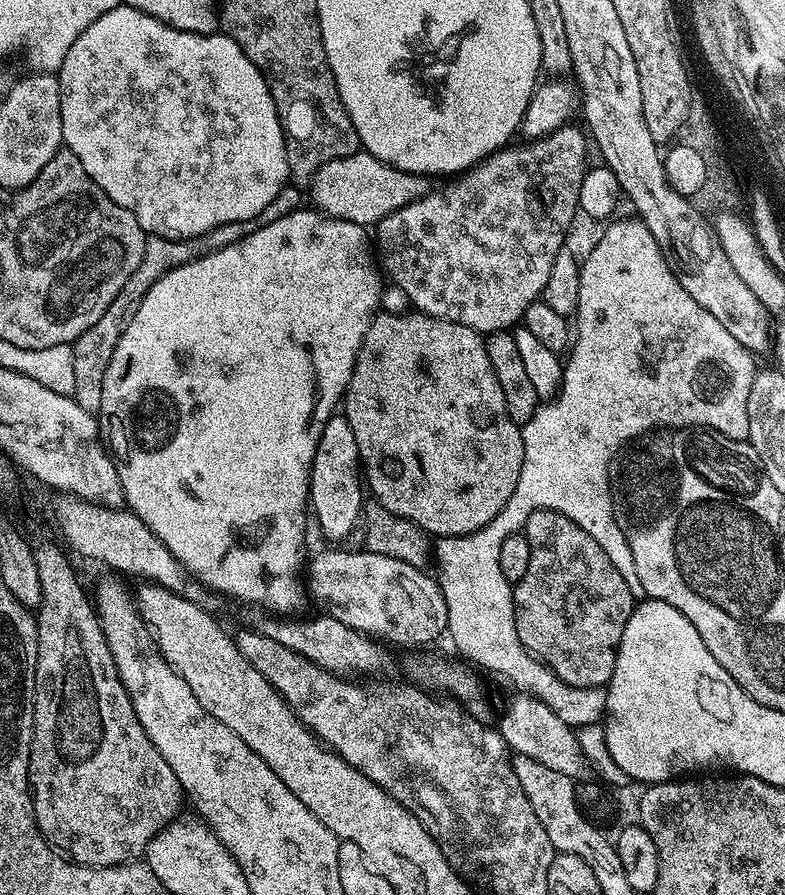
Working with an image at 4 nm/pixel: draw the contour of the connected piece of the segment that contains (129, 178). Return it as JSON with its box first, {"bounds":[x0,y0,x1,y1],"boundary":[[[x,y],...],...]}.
{"bounds":[58,2,290,240],"boundary":[[[126,2],[120,3],[114,10],[106,10],[98,22],[90,22],[78,38],[74,38],[74,46],[66,50],[66,58],[58,73],[60,82],[60,105],[62,106],[63,147],[82,162],[86,174],[94,178],[94,182],[118,206],[130,210],[134,218],[144,227],[145,233],[170,238],[171,240],[193,240],[195,236],[206,234],[218,226],[226,226],[230,222],[246,222],[253,220],[289,183],[290,173],[286,158],[286,142],[284,131],[278,118],[278,110],[274,106],[274,98],[266,86],[264,76],[242,54],[238,42],[229,36],[213,34],[199,36],[193,32],[183,32],[163,24],[158,18],[146,14],[137,8],[131,8]]]}

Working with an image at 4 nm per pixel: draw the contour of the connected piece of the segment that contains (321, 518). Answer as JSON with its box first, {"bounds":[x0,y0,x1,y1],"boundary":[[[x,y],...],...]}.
{"bounds":[310,414,366,540],"boundary":[[[334,414],[326,422],[322,430],[322,438],[318,438],[316,453],[312,459],[312,480],[310,483],[310,508],[314,513],[314,520],[320,523],[320,528],[328,536],[340,540],[352,532],[352,527],[357,527],[362,516],[362,505],[366,496],[362,491],[362,465],[358,454],[358,442],[354,442],[354,430],[350,430],[350,422],[342,414]]]}

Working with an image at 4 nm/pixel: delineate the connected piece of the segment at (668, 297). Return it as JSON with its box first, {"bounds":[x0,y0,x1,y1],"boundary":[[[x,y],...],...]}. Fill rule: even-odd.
{"bounds":[434,219,758,602],"boundary":[[[613,219],[607,225],[609,228],[597,238],[596,245],[589,250],[588,257],[583,257],[580,265],[578,306],[574,317],[574,339],[570,344],[570,355],[567,357],[569,360],[566,360],[564,364],[564,378],[554,402],[545,403],[537,408],[534,418],[530,418],[522,425],[524,433],[522,474],[518,478],[518,486],[514,490],[514,494],[510,494],[510,502],[506,502],[506,506],[502,506],[500,513],[490,522],[486,522],[486,526],[474,530],[469,536],[442,536],[435,541],[434,564],[436,560],[437,570],[435,569],[435,571],[438,573],[441,590],[480,590],[482,574],[498,570],[498,553],[502,551],[502,541],[505,538],[510,538],[510,534],[523,529],[530,513],[537,512],[539,508],[545,508],[561,512],[563,516],[570,518],[578,526],[582,526],[582,530],[586,530],[586,534],[590,534],[590,538],[594,538],[594,542],[598,542],[598,546],[602,546],[602,554],[606,554],[606,558],[610,558],[614,570],[618,570],[618,574],[622,574],[622,582],[626,582],[626,587],[629,588],[633,601],[639,602],[645,599],[642,582],[634,570],[634,556],[630,554],[630,548],[626,546],[624,535],[618,530],[616,520],[612,517],[612,496],[608,493],[608,467],[612,465],[612,459],[615,458],[616,453],[628,441],[644,435],[649,430],[662,428],[713,428],[715,432],[726,434],[726,438],[748,439],[750,434],[750,418],[748,417],[750,386],[754,386],[754,378],[758,371],[758,365],[752,361],[755,360],[753,353],[747,352],[742,346],[742,342],[738,342],[738,338],[734,338],[734,334],[730,334],[726,330],[726,326],[722,326],[722,322],[718,322],[718,318],[714,318],[714,314],[710,314],[710,310],[698,306],[698,302],[694,302],[694,298],[690,298],[690,294],[686,294],[682,282],[678,282],[673,265],[669,264],[668,259],[664,257],[664,252],[658,246],[658,242],[654,242],[654,234],[650,234],[650,230],[643,220],[631,219]]]}

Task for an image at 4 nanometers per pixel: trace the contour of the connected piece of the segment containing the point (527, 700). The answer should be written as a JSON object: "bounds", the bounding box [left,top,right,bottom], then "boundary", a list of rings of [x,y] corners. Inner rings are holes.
{"bounds":[498,694,590,781],"boundary":[[[520,694],[515,698],[517,700],[509,706],[504,716],[504,725],[498,728],[509,749],[517,756],[534,758],[534,762],[542,762],[542,766],[550,766],[550,770],[558,770],[558,774],[566,774],[574,781],[583,781],[589,775],[590,761],[574,729],[534,697]]]}

